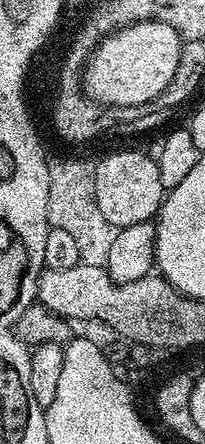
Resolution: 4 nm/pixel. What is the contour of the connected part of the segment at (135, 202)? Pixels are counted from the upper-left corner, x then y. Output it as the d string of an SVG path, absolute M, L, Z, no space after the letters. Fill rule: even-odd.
M138 150L138 152L112 152L109 156L106 154L101 155L99 159L100 176L96 176L96 192L100 192L100 209L102 210L102 215L108 216L109 222L114 222L119 229L125 228L126 226L138 226L138 222L152 220L153 217L159 213L160 205L163 204L166 199L166 190L162 186L162 178L158 174L158 166L156 165L156 162L152 161L144 150Z

